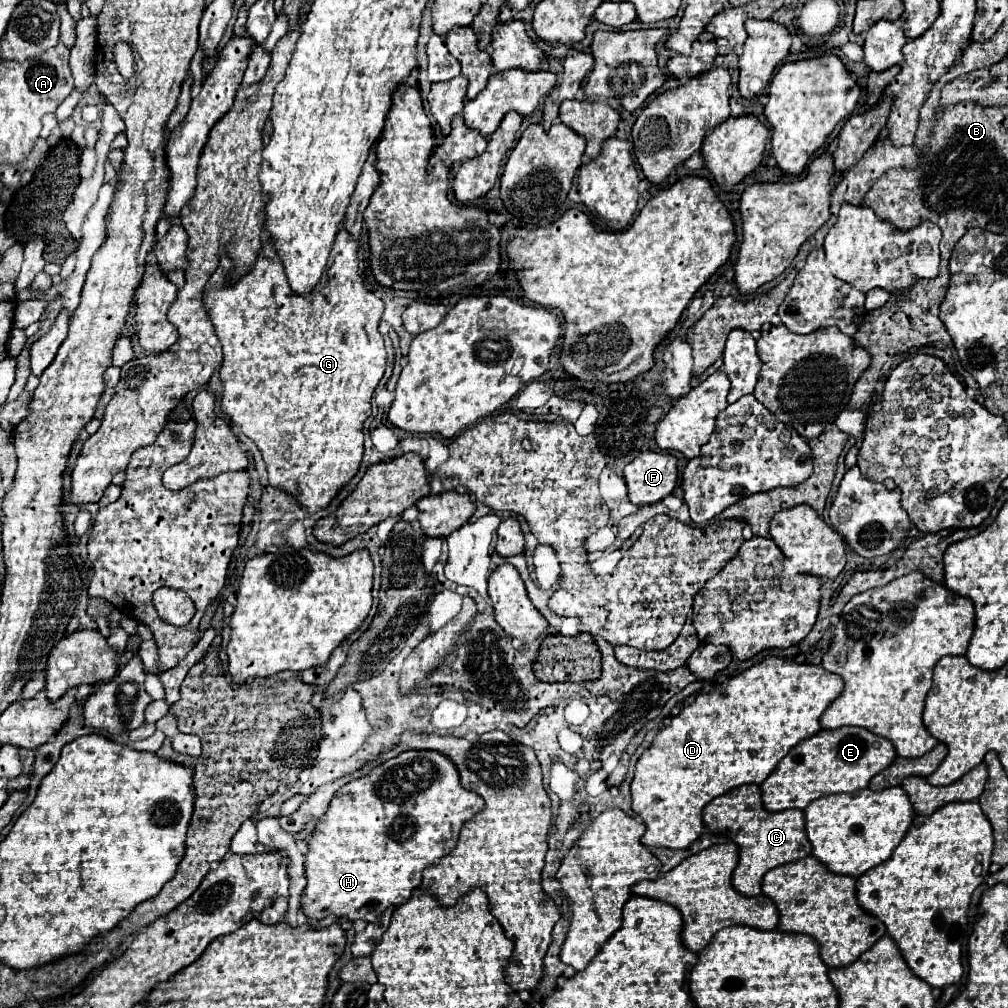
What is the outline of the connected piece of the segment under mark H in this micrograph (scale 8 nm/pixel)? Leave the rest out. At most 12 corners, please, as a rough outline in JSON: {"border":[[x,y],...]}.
{"border":[[402,751],[344,785],[306,855],[306,917],[406,903],[484,799]]}

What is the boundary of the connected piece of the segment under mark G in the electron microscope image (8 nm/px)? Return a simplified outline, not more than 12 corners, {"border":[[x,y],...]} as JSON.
{"border":[[272,239],[202,297],[220,407],[314,513],[354,477],[384,303],[334,239],[310,299]]}

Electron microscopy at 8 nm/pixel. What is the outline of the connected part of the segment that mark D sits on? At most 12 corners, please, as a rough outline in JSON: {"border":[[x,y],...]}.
{"border":[[774,655],[700,693],[632,779],[646,847],[760,785],[842,693]]}

